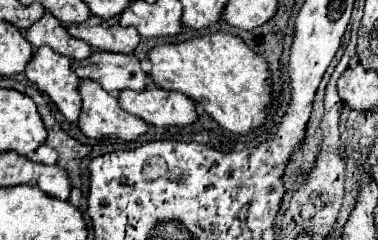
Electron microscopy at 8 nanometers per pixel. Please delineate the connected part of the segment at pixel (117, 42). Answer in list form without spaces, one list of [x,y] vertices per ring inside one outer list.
[[[88,17],[88,21],[80,25],[68,27],[70,37],[82,39],[84,43],[92,45],[96,51],[110,51],[110,53],[134,53],[140,43],[140,37],[134,27],[122,27],[118,19],[102,19],[102,17]]]

